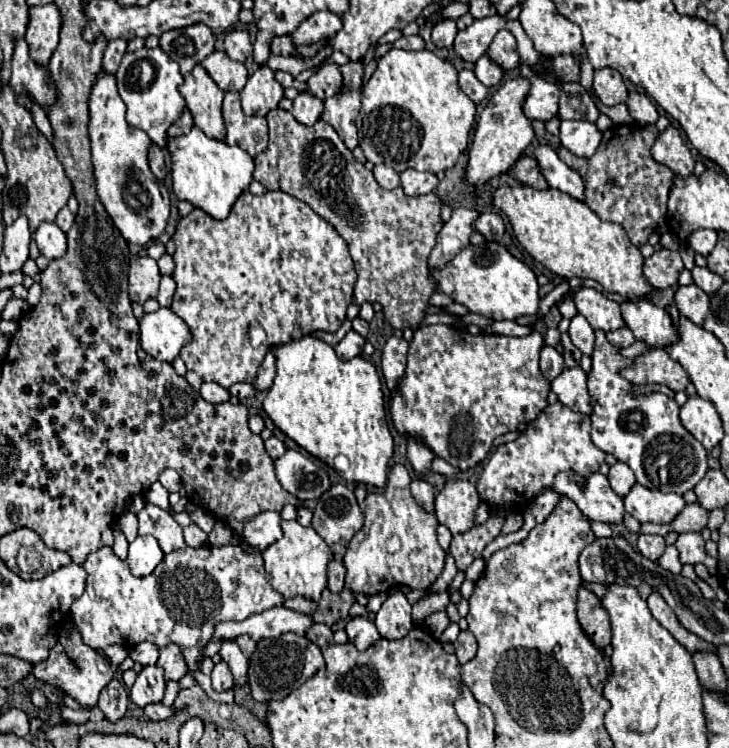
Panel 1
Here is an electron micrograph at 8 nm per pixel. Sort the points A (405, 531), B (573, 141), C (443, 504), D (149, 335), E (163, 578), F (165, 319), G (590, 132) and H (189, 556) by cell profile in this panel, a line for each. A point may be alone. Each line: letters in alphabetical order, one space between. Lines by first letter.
A
B G
C
D F
E H

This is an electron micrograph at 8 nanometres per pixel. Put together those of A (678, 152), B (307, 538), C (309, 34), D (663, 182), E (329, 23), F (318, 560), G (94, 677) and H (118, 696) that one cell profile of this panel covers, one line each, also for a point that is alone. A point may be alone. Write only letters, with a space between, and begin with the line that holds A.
A
B F
C E
D
G
H

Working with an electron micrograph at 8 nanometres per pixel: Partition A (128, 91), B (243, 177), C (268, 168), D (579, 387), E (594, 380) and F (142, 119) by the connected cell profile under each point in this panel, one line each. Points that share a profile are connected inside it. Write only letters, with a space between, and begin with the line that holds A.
A F
B
C
D
E

